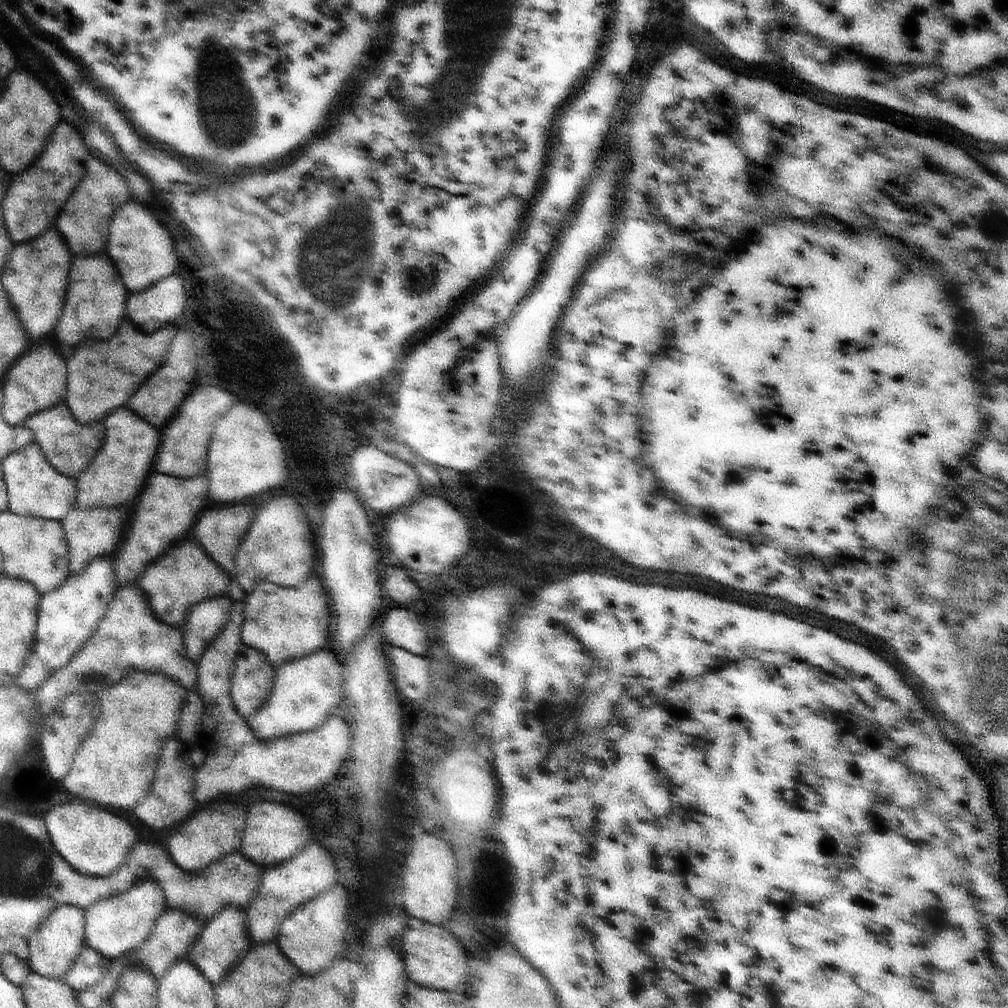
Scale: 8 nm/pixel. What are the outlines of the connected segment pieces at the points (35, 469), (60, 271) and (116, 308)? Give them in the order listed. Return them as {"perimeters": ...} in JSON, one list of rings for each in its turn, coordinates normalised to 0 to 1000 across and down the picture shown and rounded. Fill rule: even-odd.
{"perimeters":[[[[38,440],[12,448],[6,455],[2,456],[4,467],[4,478],[12,496],[13,509],[17,511],[42,513],[61,518],[69,508],[69,504],[75,498],[75,475],[65,474],[48,456],[43,445]]],[[[50,228],[44,230],[42,234],[32,236],[30,242],[16,242],[16,246],[8,255],[8,266],[4,266],[4,274],[1,278],[3,285],[11,301],[16,300],[16,306],[20,306],[20,317],[24,317],[24,325],[28,325],[28,333],[32,333],[32,337],[52,329],[63,306],[63,292],[65,292],[71,252],[65,244],[65,238],[58,234],[60,232],[56,228]]],[[[104,250],[89,254],[75,254],[71,261],[71,286],[67,286],[67,306],[63,306],[63,317],[60,317],[60,325],[56,325],[56,335],[67,343],[77,341],[83,335],[95,333],[105,337],[111,329],[117,327],[119,317],[125,312],[123,300],[127,298],[127,290],[113,266],[109,253]],[[81,266],[91,270],[81,270]]]]}

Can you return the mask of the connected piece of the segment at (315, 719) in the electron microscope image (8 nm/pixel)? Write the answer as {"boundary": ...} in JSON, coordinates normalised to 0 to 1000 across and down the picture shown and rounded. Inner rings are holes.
{"boundary":[[[323,644],[280,658],[273,664],[272,679],[267,693],[256,708],[248,710],[244,716],[256,734],[270,734],[315,724],[323,718],[329,700],[337,696],[339,674],[338,654]]]}

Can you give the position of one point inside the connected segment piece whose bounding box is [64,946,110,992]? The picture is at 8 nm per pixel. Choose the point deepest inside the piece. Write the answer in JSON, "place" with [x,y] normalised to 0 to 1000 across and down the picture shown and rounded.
{"place":[88,957]}

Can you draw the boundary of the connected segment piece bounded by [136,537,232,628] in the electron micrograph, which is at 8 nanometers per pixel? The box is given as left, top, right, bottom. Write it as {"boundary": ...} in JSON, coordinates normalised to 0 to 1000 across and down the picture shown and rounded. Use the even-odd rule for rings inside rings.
{"boundary":[[[188,533],[167,544],[143,567],[135,579],[147,589],[151,607],[155,613],[171,623],[181,623],[185,619],[189,603],[202,594],[224,592],[230,572],[200,544],[196,537]]]}

